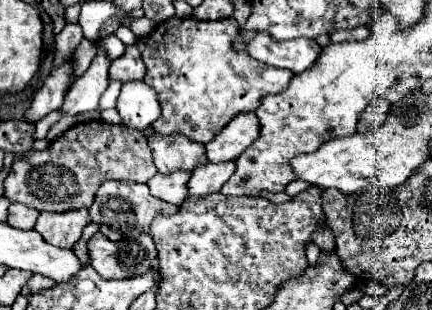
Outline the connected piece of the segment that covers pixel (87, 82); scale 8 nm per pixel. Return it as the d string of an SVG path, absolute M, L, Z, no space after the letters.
M97 46L97 56L93 58L89 70L67 92L65 102L61 106L63 116L51 128L51 132L47 134L47 140L55 140L65 130L69 130L75 124L75 120L73 120L75 114L81 114L81 112L89 112L89 110L97 110L99 108L99 96L105 92L105 88L109 84L109 64L111 62L107 60L103 48Z

